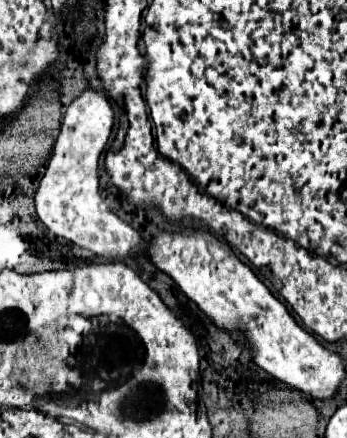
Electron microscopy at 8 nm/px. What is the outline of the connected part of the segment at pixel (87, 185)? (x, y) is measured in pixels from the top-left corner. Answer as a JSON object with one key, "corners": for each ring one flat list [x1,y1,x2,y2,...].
{"corners":[[97,90,81,92,67,108,61,132,53,146,47,170,35,192,35,208,41,222,57,236,91,250,105,258,127,258,133,254,141,236,119,216,115,216,99,196,99,156,113,128,113,108,105,94]]}

